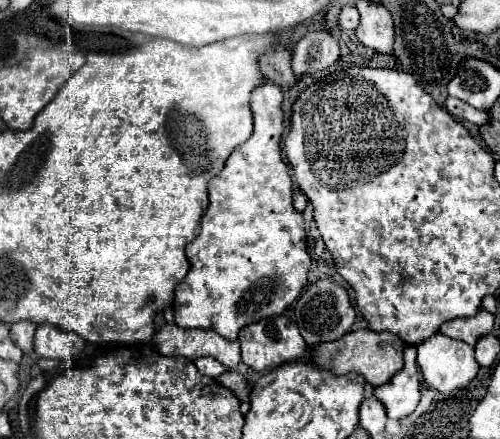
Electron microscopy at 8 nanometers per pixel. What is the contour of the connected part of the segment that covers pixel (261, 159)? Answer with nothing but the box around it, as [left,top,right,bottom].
[174,80,312,340]

